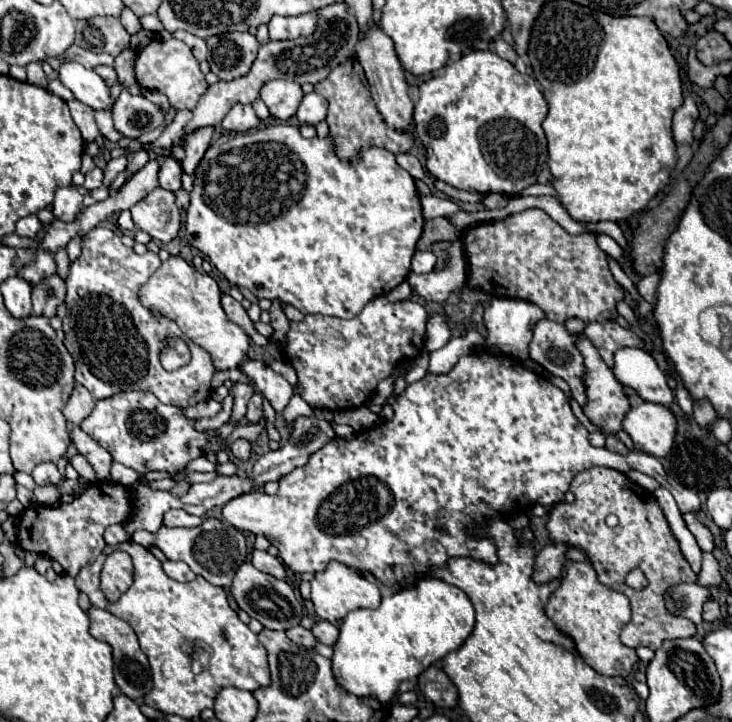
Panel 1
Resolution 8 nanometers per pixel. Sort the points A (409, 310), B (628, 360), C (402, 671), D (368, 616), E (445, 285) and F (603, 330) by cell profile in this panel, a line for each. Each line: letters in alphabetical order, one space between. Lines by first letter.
A
B
C D
E
F

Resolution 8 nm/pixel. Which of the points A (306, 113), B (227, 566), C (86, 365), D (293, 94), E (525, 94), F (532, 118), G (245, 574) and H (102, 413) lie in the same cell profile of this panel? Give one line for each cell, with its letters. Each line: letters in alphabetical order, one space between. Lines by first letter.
A
B
C
D
E F
G
H

